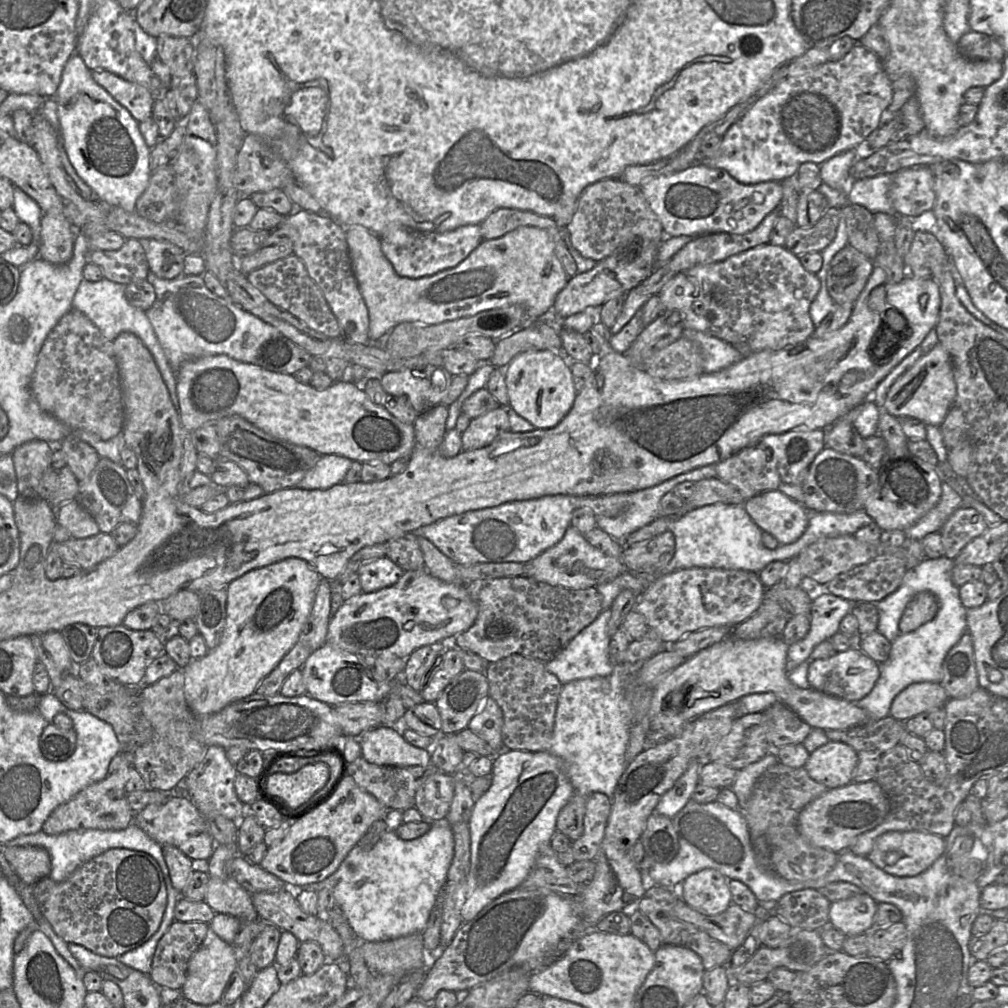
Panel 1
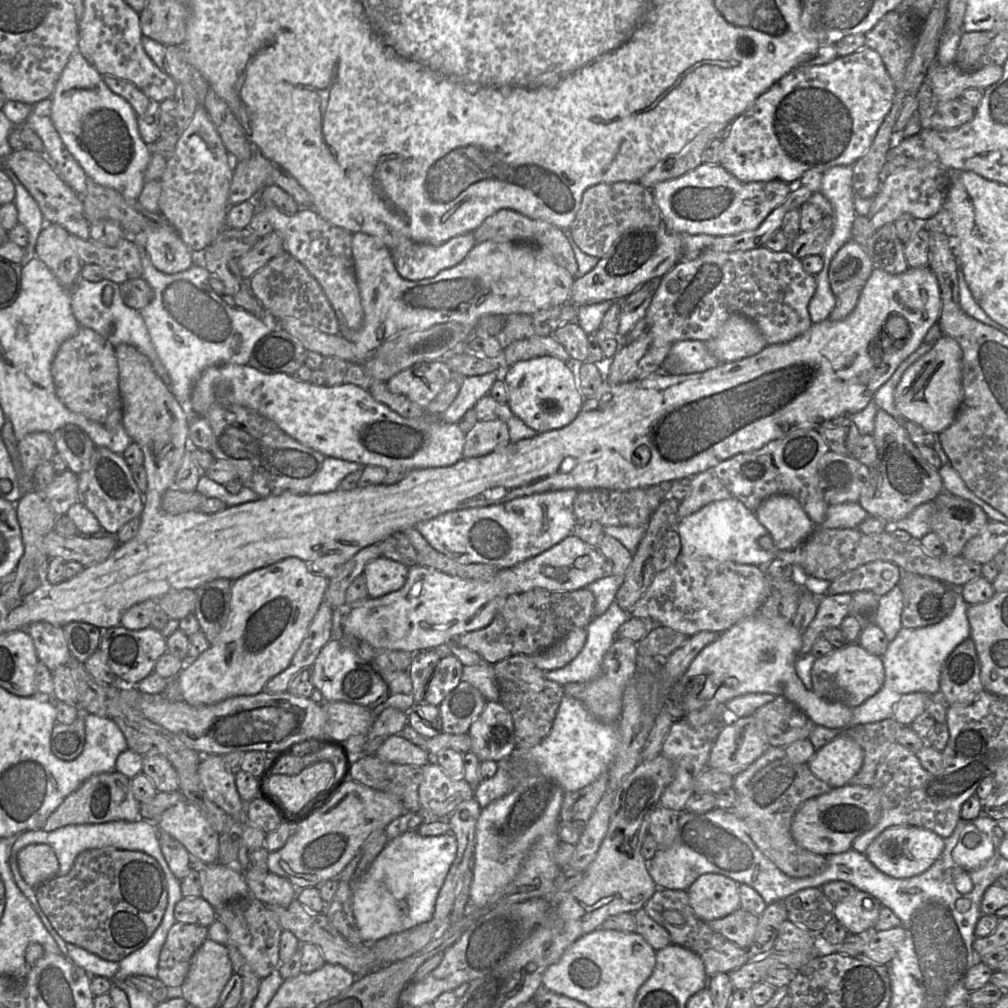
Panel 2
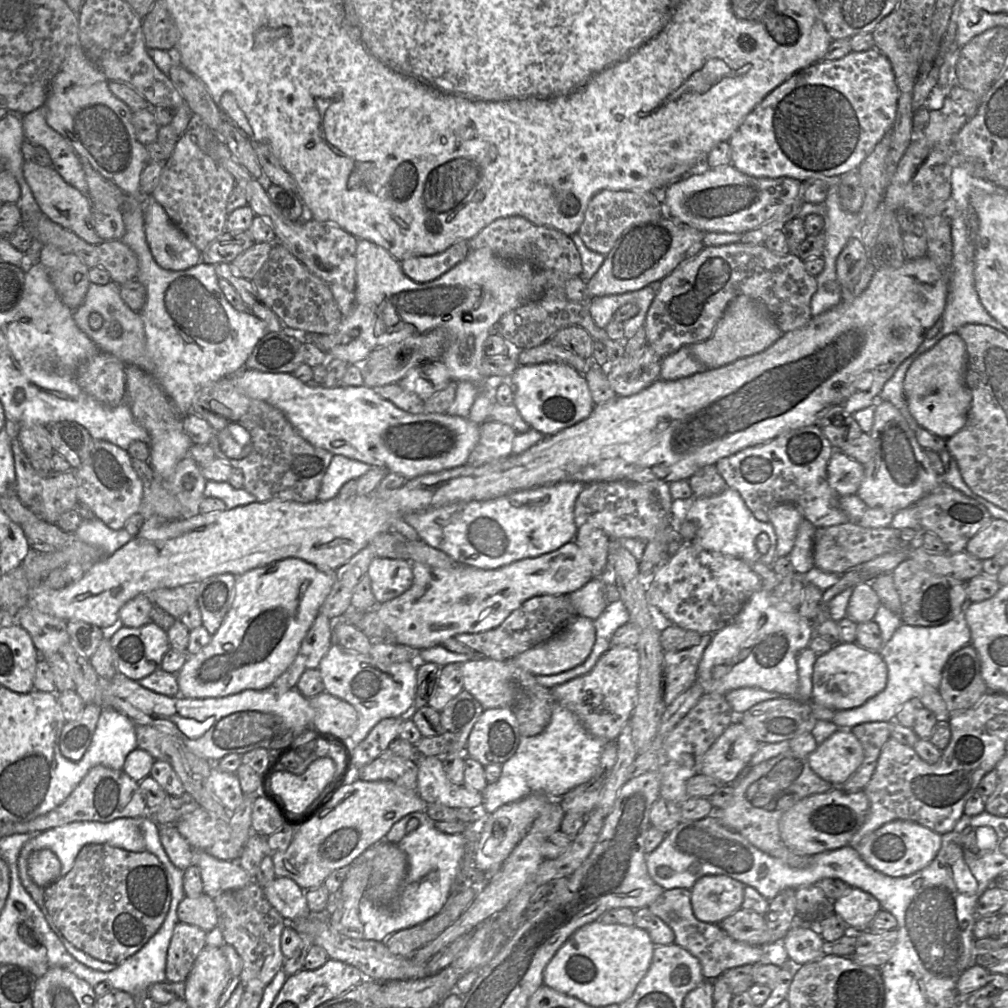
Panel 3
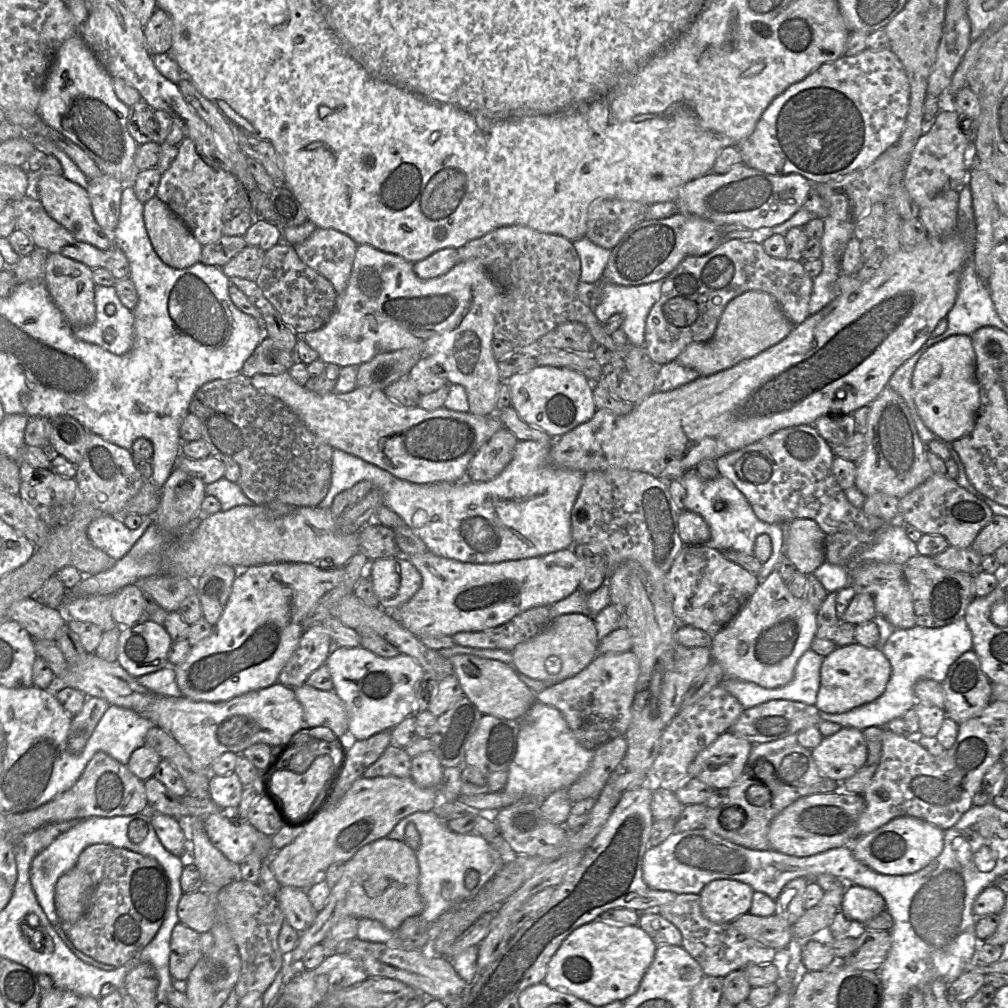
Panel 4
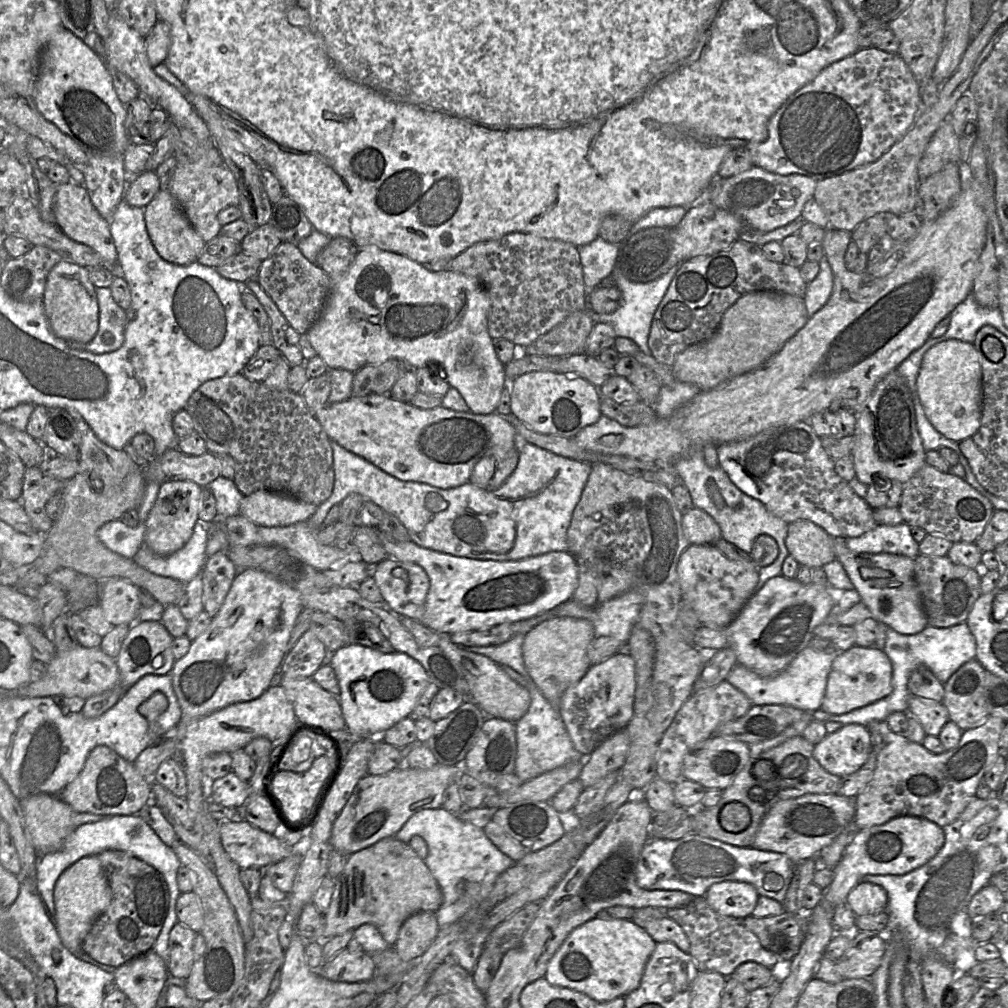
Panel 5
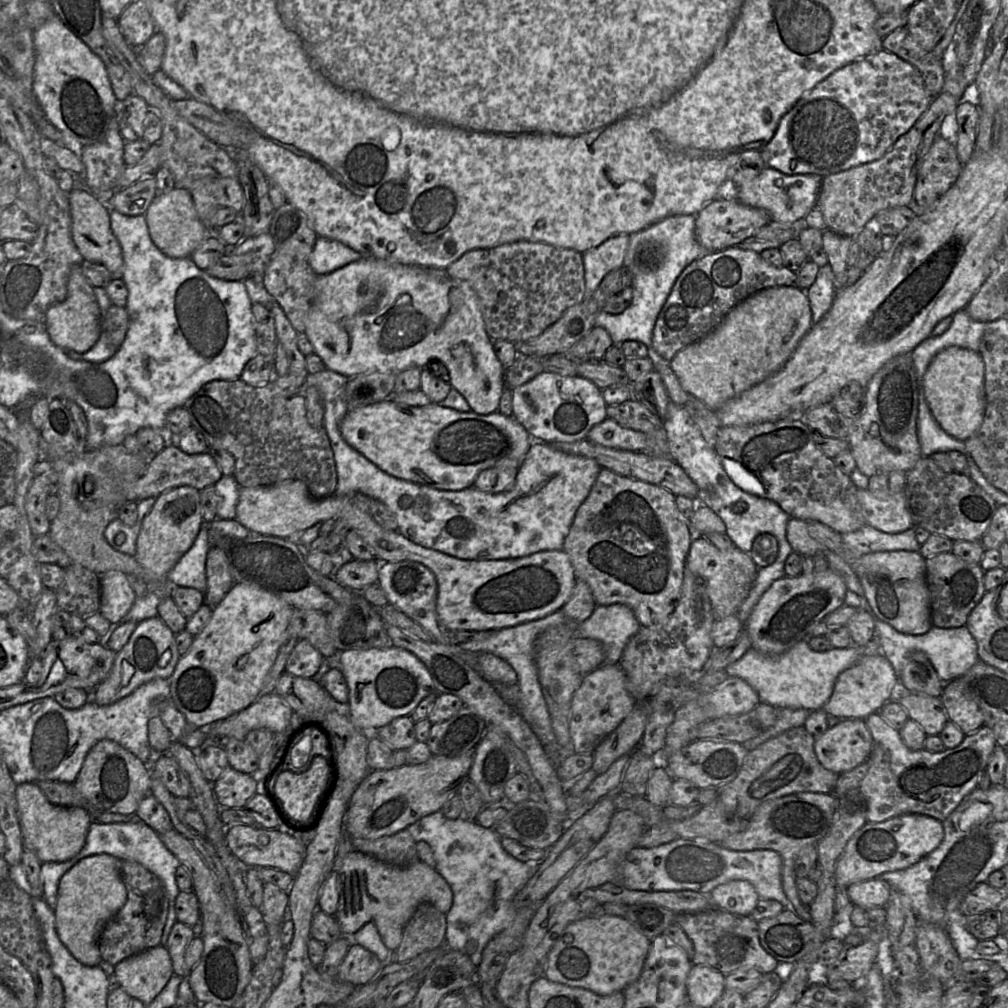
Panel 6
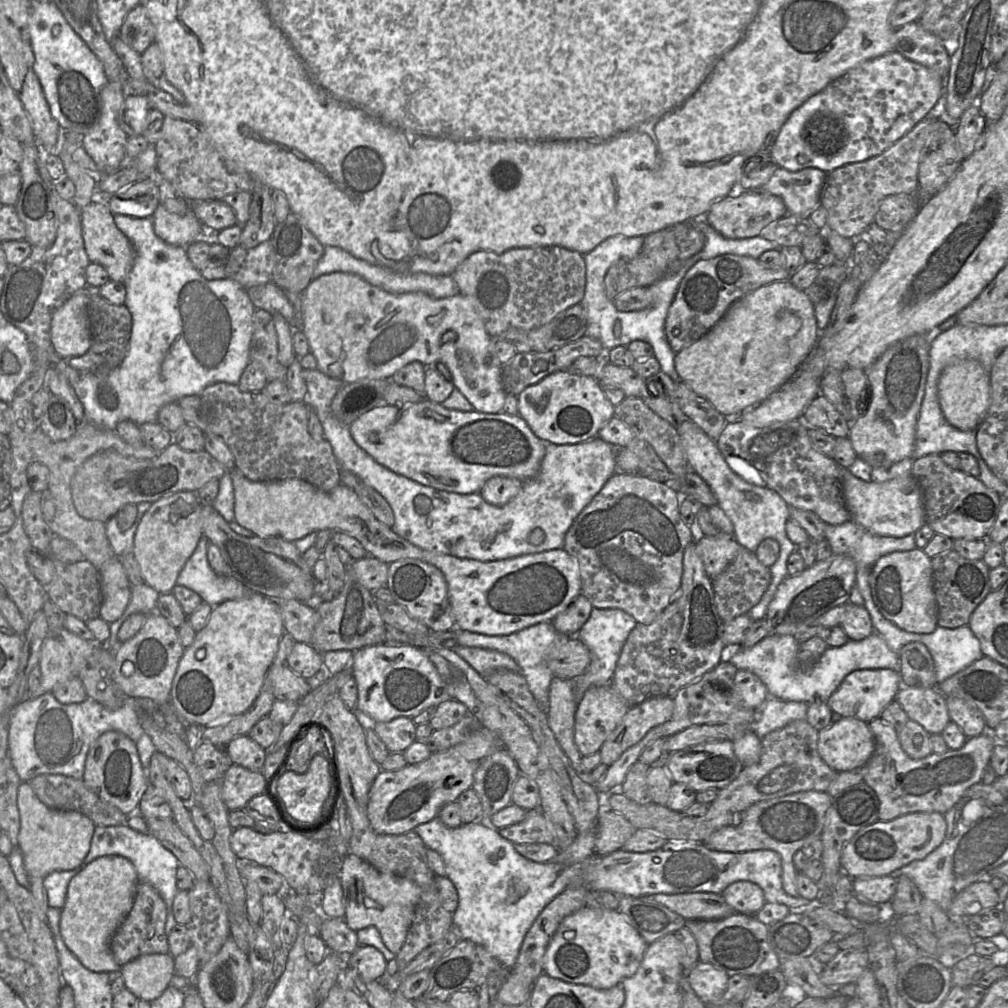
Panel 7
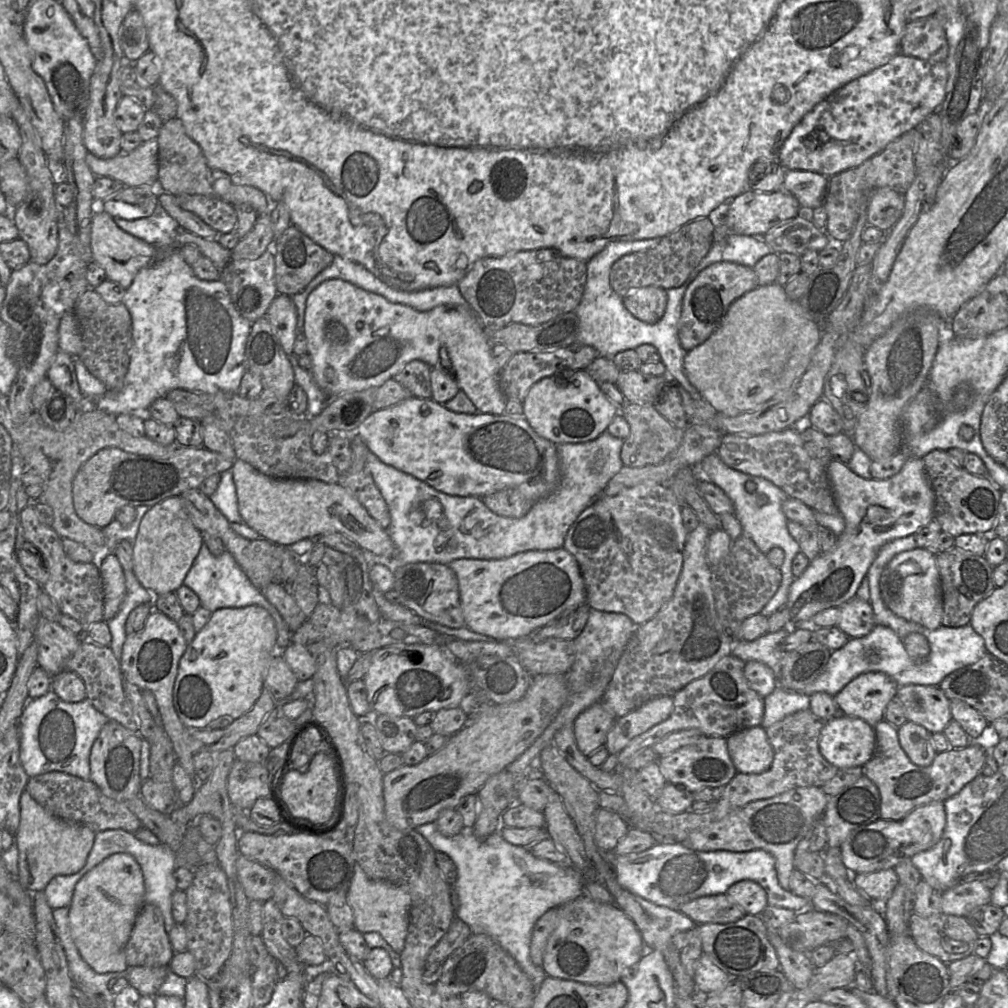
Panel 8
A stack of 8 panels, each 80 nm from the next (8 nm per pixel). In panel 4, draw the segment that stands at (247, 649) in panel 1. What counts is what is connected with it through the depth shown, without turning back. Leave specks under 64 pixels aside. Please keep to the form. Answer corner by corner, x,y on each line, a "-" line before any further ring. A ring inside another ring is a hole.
279,562
239,569
225,609
211,634
191,646
185,660
175,667
182,696
193,701
222,702
278,681
278,676
304,632
302,621
313,606
344,578
344,568
321,569
308,563

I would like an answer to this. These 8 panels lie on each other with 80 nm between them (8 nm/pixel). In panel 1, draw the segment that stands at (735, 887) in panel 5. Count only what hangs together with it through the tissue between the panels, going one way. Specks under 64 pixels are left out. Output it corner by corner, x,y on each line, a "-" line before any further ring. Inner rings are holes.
712,868
689,875
679,886
680,897
704,915
717,915
732,904
729,879

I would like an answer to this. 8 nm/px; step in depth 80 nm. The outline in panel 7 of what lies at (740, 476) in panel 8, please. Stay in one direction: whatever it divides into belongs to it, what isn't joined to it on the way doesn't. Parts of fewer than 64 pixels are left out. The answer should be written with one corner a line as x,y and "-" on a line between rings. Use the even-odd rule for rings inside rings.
690,419
677,427
690,469
697,473
709,485
721,508
731,520
733,537
744,548
755,553
758,545
766,538
776,540
780,546
777,561
769,567
771,582
761,600
752,607
747,615
754,621
766,617
768,605
774,597
778,585
788,577
787,560
797,550
797,546
788,538
785,530
790,519
789,505
774,490
750,484
738,476
726,463
717,446
717,440
711,439

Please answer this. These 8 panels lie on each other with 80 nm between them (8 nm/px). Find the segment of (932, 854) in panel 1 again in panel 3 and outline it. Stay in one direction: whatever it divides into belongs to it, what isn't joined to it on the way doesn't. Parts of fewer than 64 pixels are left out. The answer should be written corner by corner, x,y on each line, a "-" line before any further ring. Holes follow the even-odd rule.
894,820
870,833
854,848
875,870
891,877
902,877
914,874
930,864
941,844
942,835
929,828
912,821

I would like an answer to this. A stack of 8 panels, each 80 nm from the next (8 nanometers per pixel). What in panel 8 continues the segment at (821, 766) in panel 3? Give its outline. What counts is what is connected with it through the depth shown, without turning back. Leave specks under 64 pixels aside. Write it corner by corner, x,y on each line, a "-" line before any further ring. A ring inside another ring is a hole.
832,717
824,722
818,747
822,756
838,769
863,767
876,748
875,730
858,717

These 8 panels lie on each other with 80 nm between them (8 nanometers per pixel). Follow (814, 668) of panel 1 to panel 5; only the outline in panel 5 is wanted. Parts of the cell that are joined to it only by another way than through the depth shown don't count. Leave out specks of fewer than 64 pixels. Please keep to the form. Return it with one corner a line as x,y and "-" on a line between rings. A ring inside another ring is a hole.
854,645
835,657
820,709
830,714
845,714
885,698
892,690
892,663
884,651

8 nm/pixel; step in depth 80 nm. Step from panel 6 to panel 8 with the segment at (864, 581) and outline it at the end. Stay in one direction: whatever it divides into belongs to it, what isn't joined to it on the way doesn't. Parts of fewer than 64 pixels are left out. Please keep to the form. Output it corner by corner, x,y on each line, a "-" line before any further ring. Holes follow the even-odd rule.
925,548
897,554
884,568
879,579
880,596
895,615
935,630
943,616
943,595
935,555

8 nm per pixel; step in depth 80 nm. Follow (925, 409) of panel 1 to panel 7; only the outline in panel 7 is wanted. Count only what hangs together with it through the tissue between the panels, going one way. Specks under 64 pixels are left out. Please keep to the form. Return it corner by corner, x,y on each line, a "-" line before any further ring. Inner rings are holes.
957,359
944,368
937,387
939,404
945,419
962,431
977,429
990,405
989,372
976,360

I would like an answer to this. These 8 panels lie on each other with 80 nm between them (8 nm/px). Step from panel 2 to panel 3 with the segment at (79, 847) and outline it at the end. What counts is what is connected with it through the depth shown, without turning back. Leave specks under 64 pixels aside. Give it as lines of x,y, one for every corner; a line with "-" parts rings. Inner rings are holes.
143,816
136,818
117,818
113,821
103,823
97,821
78,821
72,822
60,827
55,827
41,832
38,836
30,839
21,849
17,865
19,877
22,885
31,895
35,903
40,908
45,919
54,932
59,932
53,918
49,914
44,902
44,888
33,882
28,874
28,858
32,852
40,849
51,850
58,858
61,864
60,877
65,876
73,867
79,851
87,844
106,844
120,849
132,852
150,852
154,854
159,861
165,866
169,875
169,885
171,889
171,909
176,909
181,900
186,896
183,889
184,871
177,868
169,859
159,839
158,824
149,817

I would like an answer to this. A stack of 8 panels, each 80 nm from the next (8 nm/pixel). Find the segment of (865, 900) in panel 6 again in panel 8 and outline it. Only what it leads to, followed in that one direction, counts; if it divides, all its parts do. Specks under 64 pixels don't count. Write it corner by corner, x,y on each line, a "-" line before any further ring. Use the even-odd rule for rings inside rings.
894,868
853,875
854,885
873,900
889,899
899,884

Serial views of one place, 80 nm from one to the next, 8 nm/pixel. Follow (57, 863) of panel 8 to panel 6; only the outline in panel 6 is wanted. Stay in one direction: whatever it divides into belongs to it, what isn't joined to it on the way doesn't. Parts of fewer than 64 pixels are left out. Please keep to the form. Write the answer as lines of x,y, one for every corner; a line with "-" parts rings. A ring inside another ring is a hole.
36,783
17,785
16,800
24,849
33,852
41,863
65,862
82,850
93,822
92,816
86,810
50,803

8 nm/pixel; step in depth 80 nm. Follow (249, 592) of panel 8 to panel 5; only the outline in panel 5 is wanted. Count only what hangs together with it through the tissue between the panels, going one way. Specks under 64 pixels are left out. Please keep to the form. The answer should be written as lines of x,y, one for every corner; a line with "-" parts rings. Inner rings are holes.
198,520
189,541
170,556
157,555
143,543
133,561
153,574
187,584
201,574
208,558
208,525

